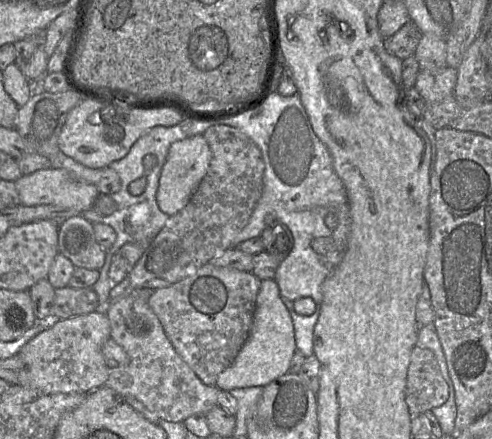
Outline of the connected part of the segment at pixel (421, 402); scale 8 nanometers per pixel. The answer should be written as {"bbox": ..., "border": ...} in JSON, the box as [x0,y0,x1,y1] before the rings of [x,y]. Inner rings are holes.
{"bbox":[405,346,448,418],"border":[[[415,346],[407,371],[405,400],[412,418],[447,401],[448,385],[434,353]]]}

